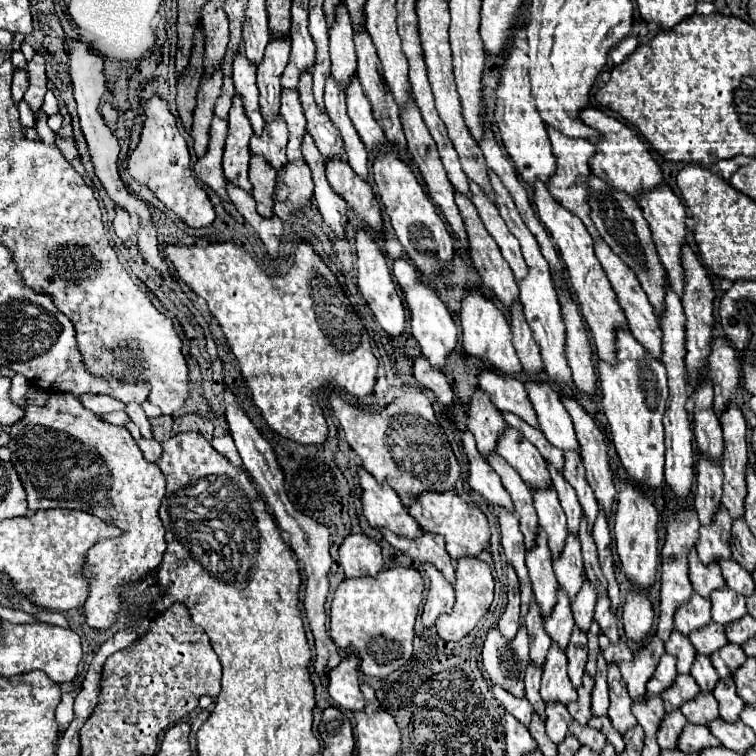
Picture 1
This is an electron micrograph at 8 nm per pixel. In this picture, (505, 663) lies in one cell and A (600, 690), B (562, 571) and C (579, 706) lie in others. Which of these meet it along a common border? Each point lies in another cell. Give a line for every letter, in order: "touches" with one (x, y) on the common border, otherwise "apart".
A: apart
B: apart
C: apart

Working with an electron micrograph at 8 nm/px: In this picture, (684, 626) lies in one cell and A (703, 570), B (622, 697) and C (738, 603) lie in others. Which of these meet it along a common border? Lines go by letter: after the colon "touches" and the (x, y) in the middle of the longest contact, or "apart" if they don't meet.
A: touches (701, 595)
B: apart
C: touches (710, 609)

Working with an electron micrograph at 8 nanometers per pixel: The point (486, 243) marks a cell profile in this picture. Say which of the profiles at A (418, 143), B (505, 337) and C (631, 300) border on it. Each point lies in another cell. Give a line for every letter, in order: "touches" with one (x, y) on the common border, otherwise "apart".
A: touches (461, 218)
B: touches (498, 304)
C: apart

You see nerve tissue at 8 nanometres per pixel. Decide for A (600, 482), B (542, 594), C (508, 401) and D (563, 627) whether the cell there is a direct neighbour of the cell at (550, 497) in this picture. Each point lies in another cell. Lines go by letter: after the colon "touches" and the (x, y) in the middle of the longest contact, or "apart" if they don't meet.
A: apart
B: touches (547, 540)
C: apart
D: apart

